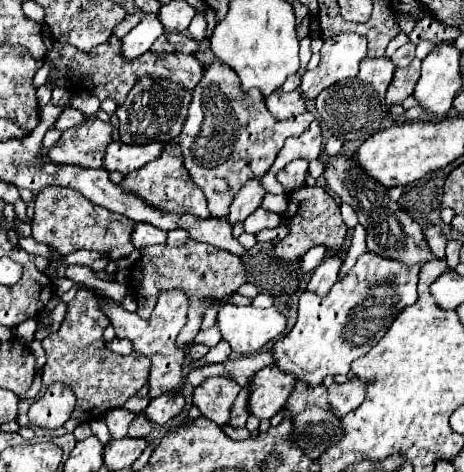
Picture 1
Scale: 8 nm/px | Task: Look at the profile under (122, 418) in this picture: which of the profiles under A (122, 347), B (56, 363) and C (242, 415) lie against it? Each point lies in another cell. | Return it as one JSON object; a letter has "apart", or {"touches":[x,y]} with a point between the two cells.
{"A":"apart","B":{"touches":[112,409]},"C":"apart"}

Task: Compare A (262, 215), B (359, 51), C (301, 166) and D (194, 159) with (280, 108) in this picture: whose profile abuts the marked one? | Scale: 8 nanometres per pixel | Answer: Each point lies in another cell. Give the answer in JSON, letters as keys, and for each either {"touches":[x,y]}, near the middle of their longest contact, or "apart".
{"A":"apart","B":{"touches":[302,93]},"C":"apart","D":{"touches":[278,119]}}

